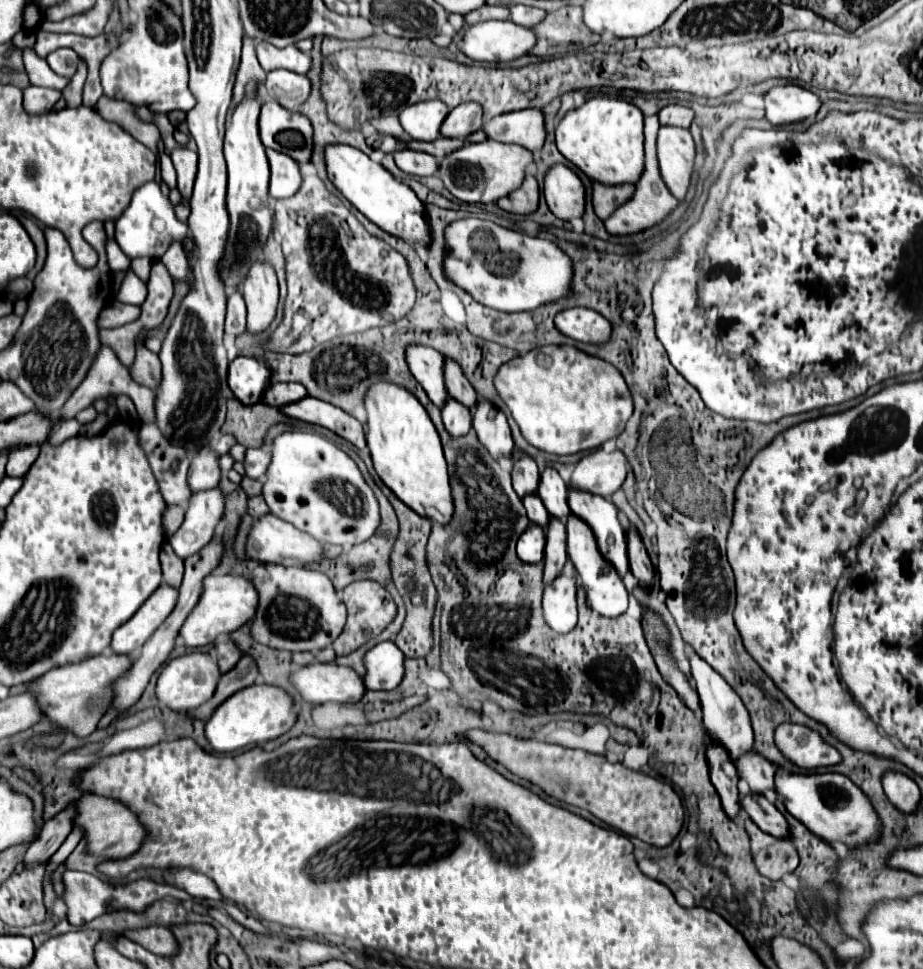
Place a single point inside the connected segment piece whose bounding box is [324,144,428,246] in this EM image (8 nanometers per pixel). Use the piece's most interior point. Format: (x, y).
(393, 206)

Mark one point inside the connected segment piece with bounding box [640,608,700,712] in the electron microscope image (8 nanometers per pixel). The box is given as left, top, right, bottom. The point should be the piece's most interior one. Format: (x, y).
(657, 636)

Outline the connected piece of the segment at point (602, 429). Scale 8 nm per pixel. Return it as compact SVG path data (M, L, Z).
M574 346L534 348L528 354L502 364L494 384L502 400L508 404L524 438L532 446L552 454L576 454L582 450L592 450L602 446L606 440L616 438L626 428L626 422L634 410L632 394L622 374L612 364L588 356Z

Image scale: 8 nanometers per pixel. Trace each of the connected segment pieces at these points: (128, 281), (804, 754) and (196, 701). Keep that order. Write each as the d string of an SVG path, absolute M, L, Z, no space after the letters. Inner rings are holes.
M126 276L116 298L124 304L142 304L146 298L146 284L138 276Z
M780 724L774 732L776 748L798 768L820 768L834 766L840 762L840 752L826 744L818 732L798 726L798 724Z
M192 652L192 654L184 654L180 658L170 660L164 670L158 676L158 684L156 684L156 694L158 700L172 708L174 712L192 712L194 708L198 708L200 704L204 704L206 700L210 700L210 696L214 694L216 686L218 686L218 678L220 678L220 670L218 670L218 660L208 654L208 652Z

